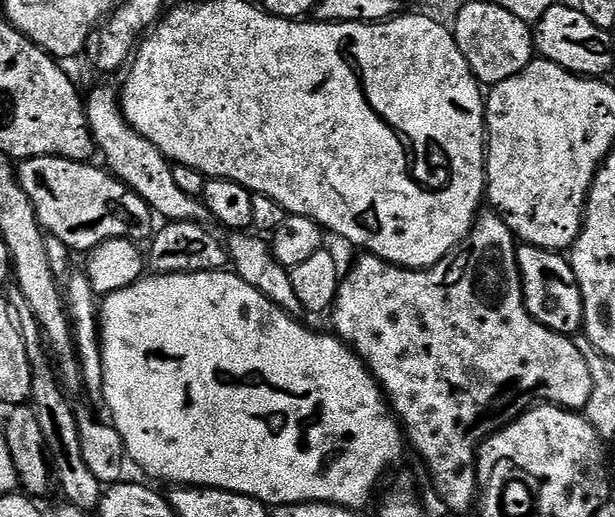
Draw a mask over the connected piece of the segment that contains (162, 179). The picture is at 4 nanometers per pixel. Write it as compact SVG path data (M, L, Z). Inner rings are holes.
M96 88L92 93L87 93L86 107L88 125L96 140L99 155L101 157L104 155L105 162L103 163L117 180L127 184L132 191L138 193L157 217L165 216L163 219L168 222L174 220L204 222L209 219L210 213L203 199L178 190L177 184L174 183L172 164L160 153L158 146L154 146L154 142L150 142L145 136L138 134L136 128L128 125L124 109L120 107L117 89Z

